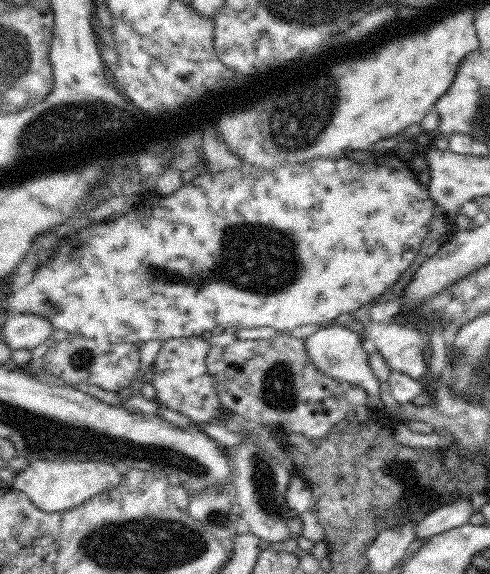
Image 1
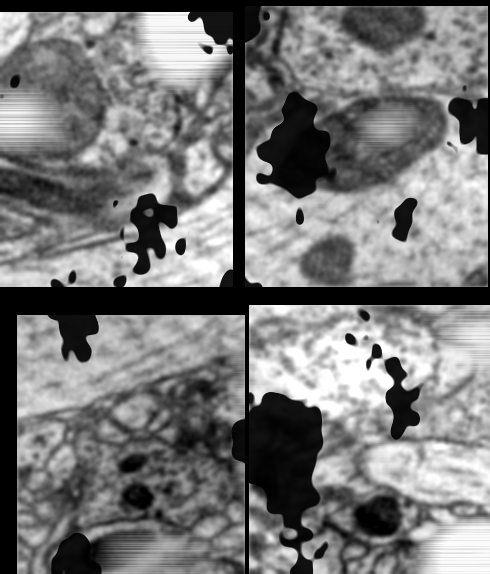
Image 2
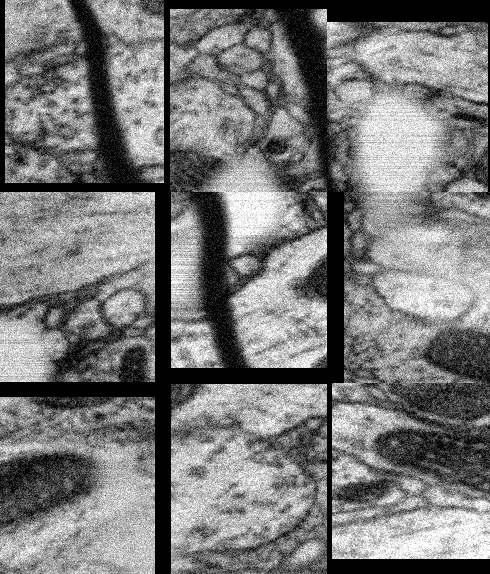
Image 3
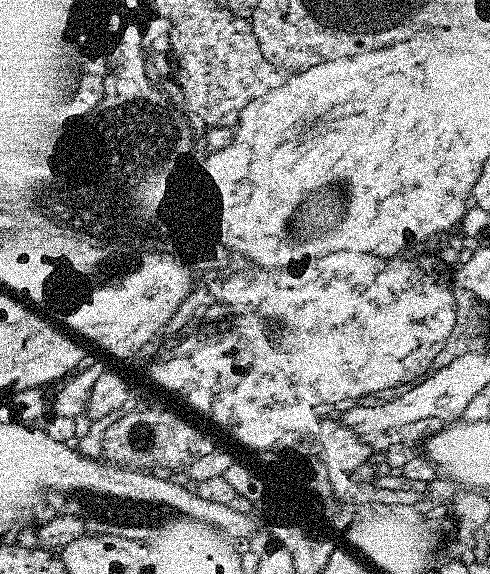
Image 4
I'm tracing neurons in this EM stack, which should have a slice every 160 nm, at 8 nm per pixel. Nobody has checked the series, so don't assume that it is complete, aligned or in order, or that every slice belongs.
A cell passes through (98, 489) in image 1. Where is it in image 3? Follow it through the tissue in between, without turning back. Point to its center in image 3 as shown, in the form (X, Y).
(439, 299)

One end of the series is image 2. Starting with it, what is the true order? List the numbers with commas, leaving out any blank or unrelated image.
2, 3, 4, 1

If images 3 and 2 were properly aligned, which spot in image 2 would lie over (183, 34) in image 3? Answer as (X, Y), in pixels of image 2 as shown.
(177, 517)

